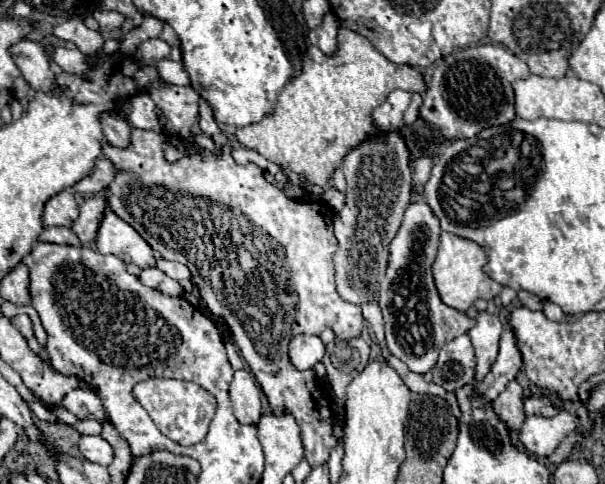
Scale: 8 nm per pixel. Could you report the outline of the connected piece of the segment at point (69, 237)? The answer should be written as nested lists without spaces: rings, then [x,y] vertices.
[[[44,227],[42,235],[38,237],[40,241],[48,243],[64,243],[64,245],[78,245],[80,239],[76,239],[76,233],[70,227]]]

